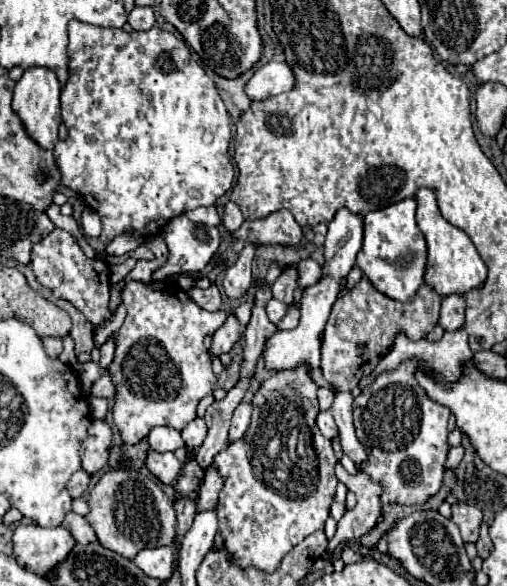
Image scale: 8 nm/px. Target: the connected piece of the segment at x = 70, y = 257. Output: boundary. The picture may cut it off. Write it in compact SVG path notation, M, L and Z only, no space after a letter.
M54 229L46 237L42 237L38 243L34 243L32 249L32 261L30 267L36 275L36 281L52 291L54 297L70 301L76 309L80 309L86 319L98 327L104 321L112 317L112 311L108 309L110 301L110 265L100 259L88 259L84 251L80 249L78 241L64 229Z

